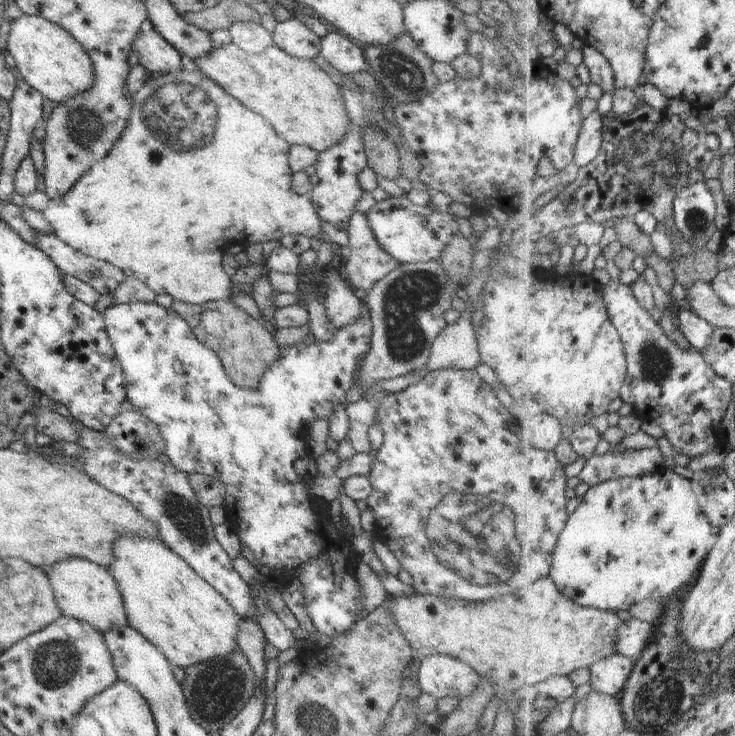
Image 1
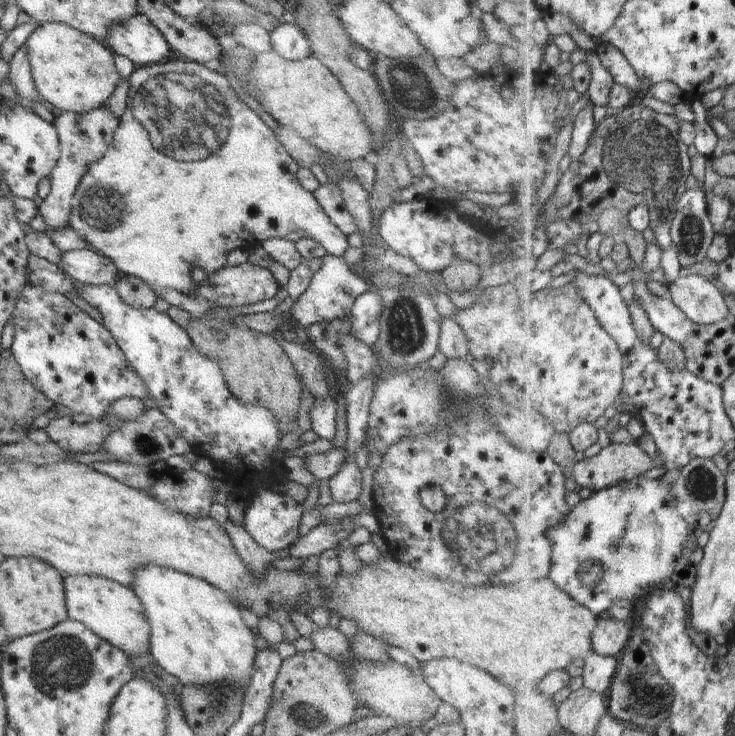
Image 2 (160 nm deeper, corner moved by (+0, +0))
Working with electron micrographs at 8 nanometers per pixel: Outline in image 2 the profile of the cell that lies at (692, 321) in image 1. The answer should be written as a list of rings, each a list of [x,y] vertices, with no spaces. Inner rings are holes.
[[[645,281],[635,282],[635,291],[638,300],[651,318],[652,324],[665,337],[676,342],[683,340],[696,329],[696,323],[673,301],[673,298],[663,298],[653,294]]]

